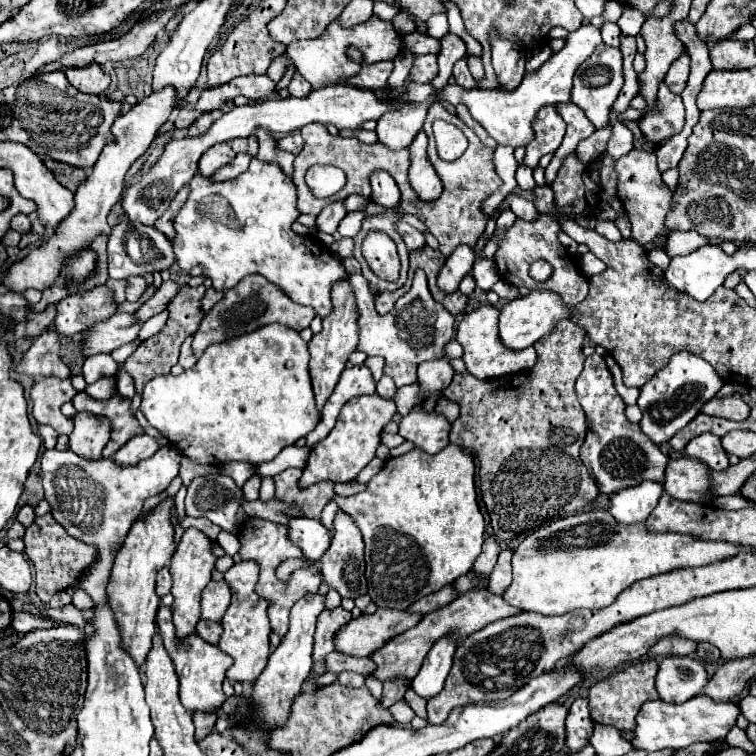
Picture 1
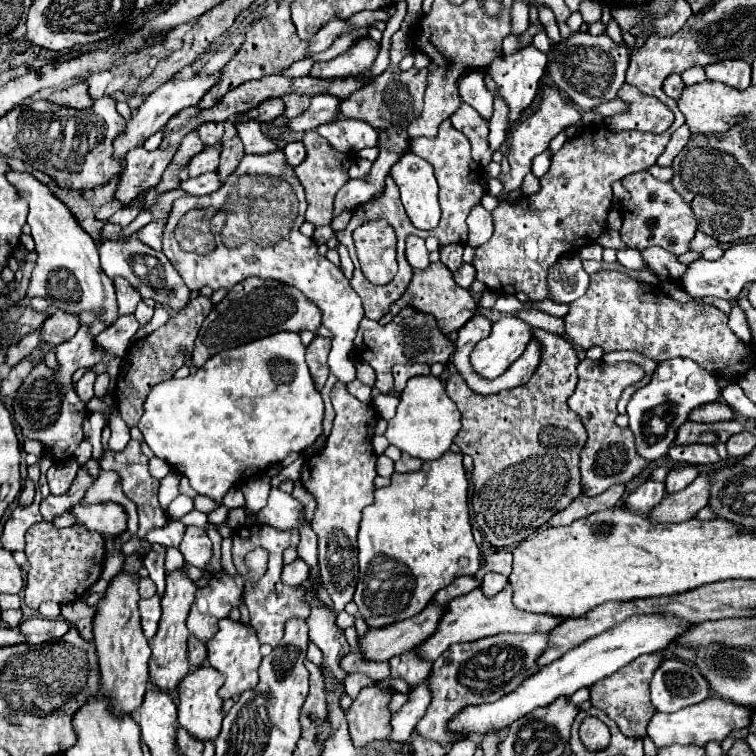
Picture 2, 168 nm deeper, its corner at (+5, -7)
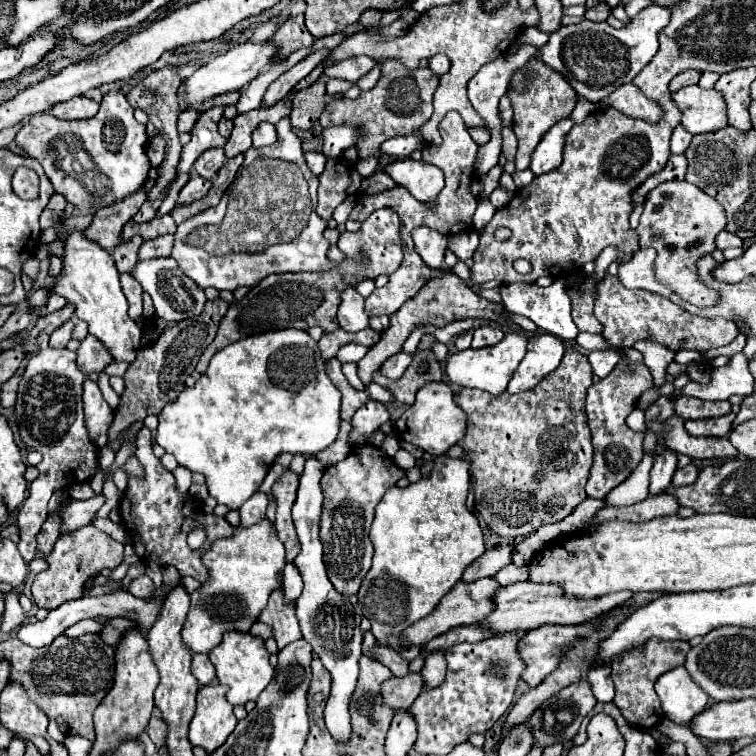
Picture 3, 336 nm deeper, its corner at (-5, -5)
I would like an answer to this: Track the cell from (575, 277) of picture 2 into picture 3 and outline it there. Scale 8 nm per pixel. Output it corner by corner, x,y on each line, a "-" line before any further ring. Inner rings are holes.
567,274
565,278
555,280
549,288
539,288
535,284
507,284
507,286
499,286
499,292
501,292
503,306
507,312
527,316
541,330
555,334
563,340
575,340
575,334
579,330
571,320
571,290
579,284
581,284
581,278
577,274

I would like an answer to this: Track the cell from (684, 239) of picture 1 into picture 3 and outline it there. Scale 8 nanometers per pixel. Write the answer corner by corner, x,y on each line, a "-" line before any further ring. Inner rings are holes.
721,232
721,234
717,236
717,248
719,248
719,250
725,250
725,248
731,248
731,246
741,248
741,246
743,246
743,240
741,240
739,236
735,236
735,234

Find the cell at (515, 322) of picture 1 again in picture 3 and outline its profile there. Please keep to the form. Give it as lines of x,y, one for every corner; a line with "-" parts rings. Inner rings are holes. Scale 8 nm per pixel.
509,332
509,334
505,334
505,338
501,342
493,344
493,346
479,348
479,350
471,350
469,348
469,350
463,350
463,352
455,352
445,362
445,370
447,370
449,382
459,384
459,386
487,390
491,394
505,392
513,372
517,370
517,366
521,364
521,360
527,354
527,342
529,342
529,338
523,332

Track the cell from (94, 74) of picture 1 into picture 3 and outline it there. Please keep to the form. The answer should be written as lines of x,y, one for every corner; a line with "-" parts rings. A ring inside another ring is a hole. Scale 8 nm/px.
75,96
67,102
61,102
55,106
57,116
65,120
81,120
81,118
91,118
99,110
99,102
87,98
87,96

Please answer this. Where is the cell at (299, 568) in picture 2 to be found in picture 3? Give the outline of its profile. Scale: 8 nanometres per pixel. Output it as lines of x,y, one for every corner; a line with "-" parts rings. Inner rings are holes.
287,564
283,570
283,592
287,600
297,600
303,590
303,580
295,564

